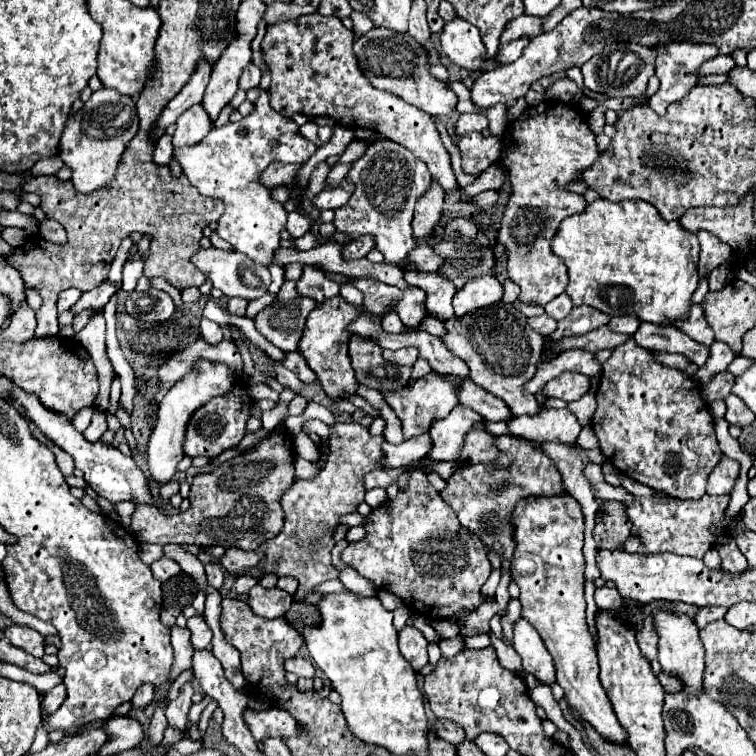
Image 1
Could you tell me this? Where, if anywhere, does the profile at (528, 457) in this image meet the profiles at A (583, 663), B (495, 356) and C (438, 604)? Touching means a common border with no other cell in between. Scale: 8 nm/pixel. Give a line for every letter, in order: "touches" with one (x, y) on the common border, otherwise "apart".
A: touches (512, 512)
B: apart
C: touches (461, 523)

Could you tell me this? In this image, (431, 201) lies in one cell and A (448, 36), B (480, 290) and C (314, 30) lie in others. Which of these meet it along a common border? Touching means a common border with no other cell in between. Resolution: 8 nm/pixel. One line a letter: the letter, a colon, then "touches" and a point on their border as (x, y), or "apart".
A: apart
B: apart
C: touches (439, 186)

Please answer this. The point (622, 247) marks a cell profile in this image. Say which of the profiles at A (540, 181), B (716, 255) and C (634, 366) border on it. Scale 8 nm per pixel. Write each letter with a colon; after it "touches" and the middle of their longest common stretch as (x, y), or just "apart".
A: touches (558, 255)
B: touches (698, 256)
C: apart

